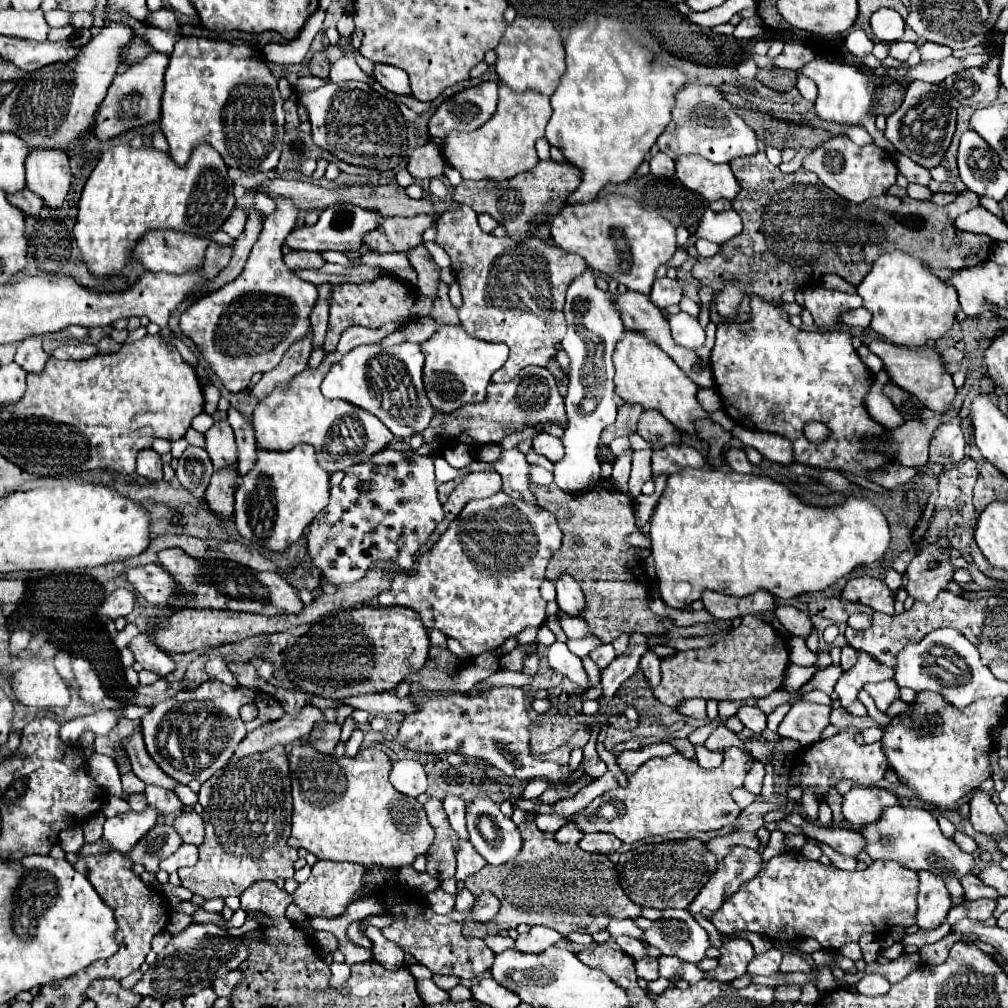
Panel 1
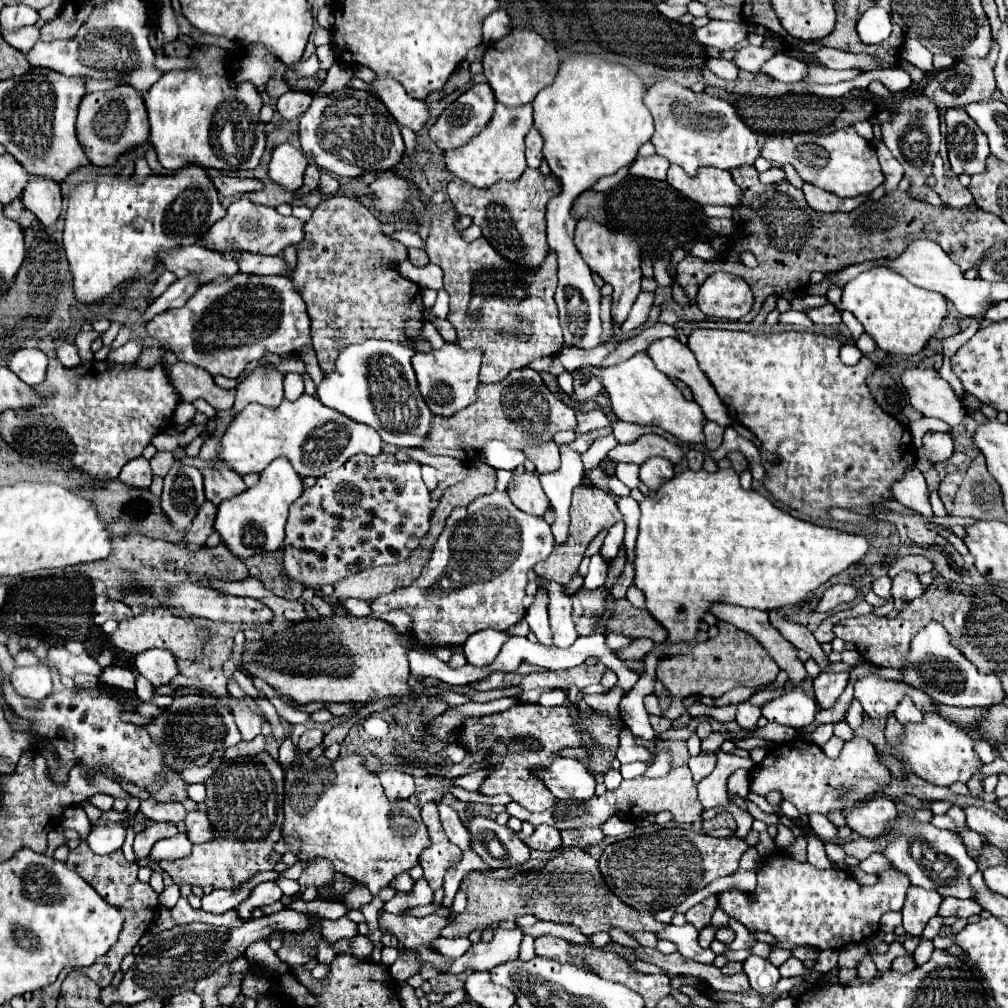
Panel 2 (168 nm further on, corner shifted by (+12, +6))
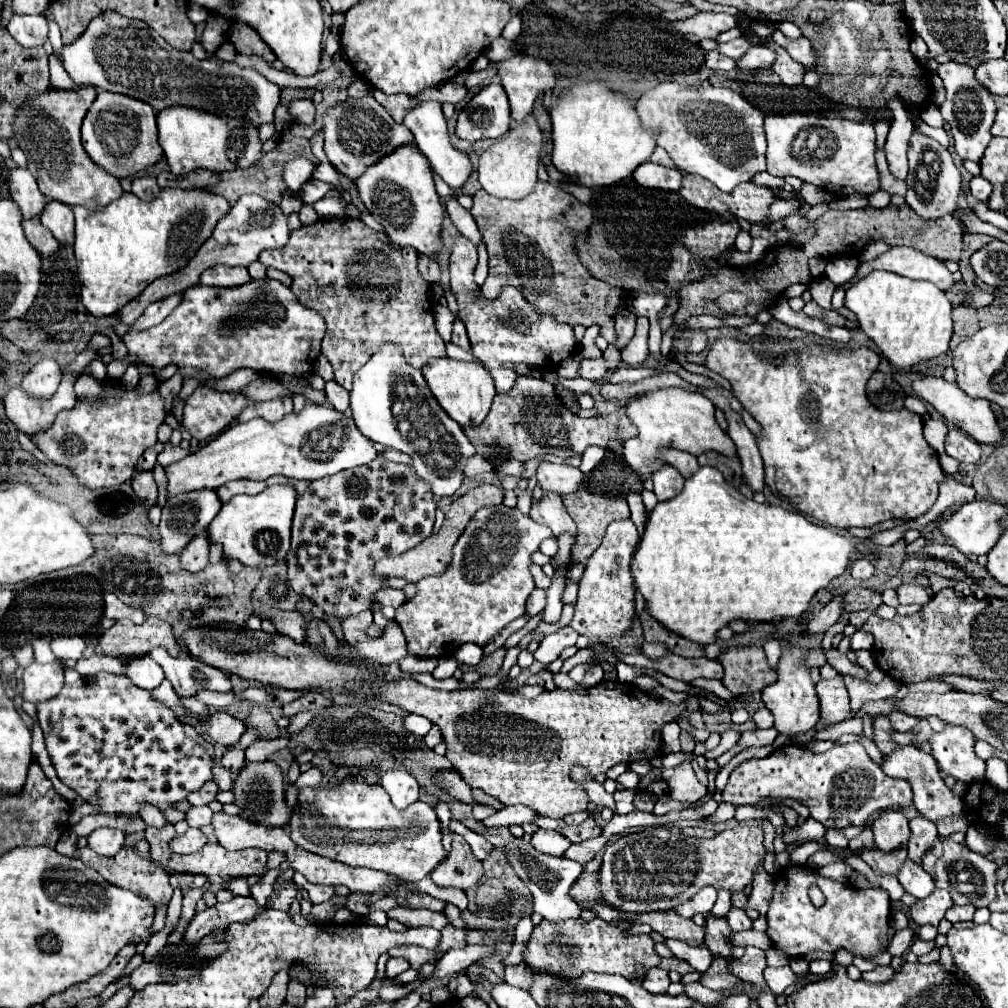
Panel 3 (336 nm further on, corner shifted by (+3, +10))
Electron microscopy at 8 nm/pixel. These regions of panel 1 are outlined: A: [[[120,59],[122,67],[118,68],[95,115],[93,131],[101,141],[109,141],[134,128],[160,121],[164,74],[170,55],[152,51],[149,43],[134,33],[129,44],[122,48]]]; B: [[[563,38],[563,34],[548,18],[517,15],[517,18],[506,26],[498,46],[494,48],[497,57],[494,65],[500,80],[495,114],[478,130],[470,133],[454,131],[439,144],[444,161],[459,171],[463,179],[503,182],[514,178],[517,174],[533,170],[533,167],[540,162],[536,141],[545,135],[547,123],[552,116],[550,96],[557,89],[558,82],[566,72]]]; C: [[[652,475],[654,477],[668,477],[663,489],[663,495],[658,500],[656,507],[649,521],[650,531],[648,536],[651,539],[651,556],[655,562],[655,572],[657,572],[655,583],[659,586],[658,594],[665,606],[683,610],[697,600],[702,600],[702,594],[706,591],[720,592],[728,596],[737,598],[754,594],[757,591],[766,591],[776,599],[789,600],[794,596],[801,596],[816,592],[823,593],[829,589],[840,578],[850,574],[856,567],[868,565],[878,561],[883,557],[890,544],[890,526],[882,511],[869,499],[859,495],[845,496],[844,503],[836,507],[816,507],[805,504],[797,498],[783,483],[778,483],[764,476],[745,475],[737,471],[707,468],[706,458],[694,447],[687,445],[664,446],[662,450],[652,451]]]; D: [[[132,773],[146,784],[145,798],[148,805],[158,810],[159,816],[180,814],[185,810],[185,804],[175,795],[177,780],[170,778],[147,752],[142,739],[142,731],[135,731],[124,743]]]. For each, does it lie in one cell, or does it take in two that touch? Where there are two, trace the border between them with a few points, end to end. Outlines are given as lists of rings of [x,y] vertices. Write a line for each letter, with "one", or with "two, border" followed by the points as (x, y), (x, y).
A: two, border (152, 51), (135, 63), (122, 65)
B: two, border (499, 82), (504, 83), (514, 91), (520, 92), (526, 89), (533, 89), (549, 97)
C: two, border (706, 468), (684, 468), (667, 476)
D: two, border (146, 785), (154, 784), (173, 791)

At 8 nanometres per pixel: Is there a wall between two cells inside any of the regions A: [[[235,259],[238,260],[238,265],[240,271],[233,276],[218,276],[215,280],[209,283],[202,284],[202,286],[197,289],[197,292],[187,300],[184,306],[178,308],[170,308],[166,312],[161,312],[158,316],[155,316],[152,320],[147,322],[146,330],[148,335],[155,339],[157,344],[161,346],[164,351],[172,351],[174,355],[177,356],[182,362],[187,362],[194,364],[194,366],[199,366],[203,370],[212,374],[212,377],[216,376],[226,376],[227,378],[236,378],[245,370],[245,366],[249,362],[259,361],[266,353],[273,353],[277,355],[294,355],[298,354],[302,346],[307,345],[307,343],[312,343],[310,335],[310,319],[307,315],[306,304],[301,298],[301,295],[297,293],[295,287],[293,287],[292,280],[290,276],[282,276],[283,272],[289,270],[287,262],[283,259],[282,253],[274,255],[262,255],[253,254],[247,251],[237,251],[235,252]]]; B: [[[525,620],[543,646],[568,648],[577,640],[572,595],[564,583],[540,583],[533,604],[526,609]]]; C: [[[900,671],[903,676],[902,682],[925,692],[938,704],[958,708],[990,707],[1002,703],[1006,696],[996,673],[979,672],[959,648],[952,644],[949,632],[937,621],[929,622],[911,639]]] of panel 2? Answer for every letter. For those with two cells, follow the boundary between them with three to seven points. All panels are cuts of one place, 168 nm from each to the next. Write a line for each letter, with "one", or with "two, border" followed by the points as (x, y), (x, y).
A: two, border (240, 271), (260, 274), (280, 275)
B: two, border (547, 582), (545, 589), (547, 591), (548, 624), (554, 644)
C: one

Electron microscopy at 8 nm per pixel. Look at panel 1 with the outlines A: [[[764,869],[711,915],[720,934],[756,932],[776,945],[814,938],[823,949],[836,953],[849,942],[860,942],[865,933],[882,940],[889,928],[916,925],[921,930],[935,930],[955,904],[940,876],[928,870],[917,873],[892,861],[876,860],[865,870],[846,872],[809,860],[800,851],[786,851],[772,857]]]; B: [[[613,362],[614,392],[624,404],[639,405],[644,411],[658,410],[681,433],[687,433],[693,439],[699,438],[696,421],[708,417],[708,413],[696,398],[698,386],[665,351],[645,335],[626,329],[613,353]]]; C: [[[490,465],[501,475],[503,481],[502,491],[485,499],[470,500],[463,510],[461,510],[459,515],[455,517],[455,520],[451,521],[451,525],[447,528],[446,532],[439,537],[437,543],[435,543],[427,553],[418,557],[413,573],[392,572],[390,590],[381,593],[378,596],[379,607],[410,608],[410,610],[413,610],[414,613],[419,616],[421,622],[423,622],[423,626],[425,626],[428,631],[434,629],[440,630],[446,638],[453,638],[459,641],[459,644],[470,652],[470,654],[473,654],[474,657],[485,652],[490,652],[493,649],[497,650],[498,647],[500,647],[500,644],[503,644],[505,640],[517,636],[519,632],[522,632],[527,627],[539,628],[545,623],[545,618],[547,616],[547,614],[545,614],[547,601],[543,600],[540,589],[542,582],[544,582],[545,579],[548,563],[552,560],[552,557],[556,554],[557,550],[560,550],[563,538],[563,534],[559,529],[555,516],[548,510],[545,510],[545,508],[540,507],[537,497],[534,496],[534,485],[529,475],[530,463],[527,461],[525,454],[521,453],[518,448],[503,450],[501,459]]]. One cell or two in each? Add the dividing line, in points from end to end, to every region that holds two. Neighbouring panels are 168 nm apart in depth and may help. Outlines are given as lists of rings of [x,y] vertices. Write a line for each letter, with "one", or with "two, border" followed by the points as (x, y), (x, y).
A: two, border (918, 873), (916, 899), (916, 924)
B: one
C: two, border (502, 491), (521, 499), (539, 507)

